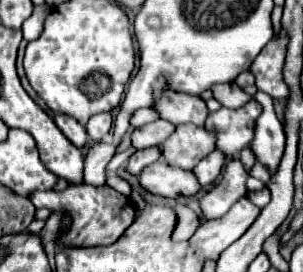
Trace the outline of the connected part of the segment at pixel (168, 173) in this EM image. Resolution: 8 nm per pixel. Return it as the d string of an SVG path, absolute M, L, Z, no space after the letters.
M163 158L145 166L145 170L139 174L139 182L149 192L167 198L193 196L201 190L201 184L191 170L169 166Z

